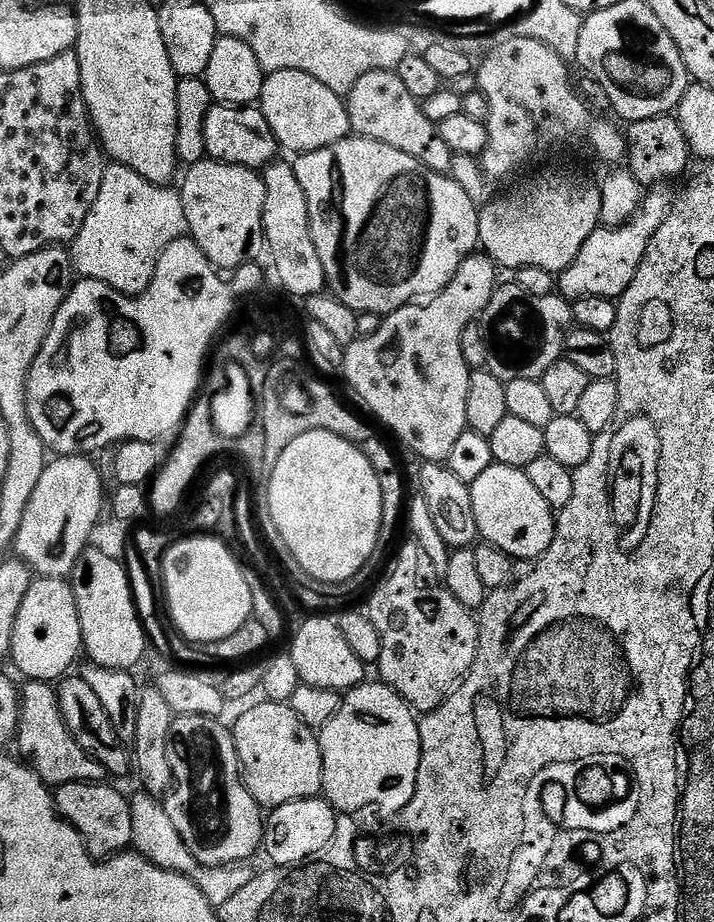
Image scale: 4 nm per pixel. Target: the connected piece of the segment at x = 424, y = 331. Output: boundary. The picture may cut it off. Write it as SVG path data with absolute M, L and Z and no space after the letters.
M483 254L467 256L458 266L454 278L437 296L427 302L413 302L381 319L375 334L359 337L344 349L342 379L352 387L352 392L413 452L424 462L447 461L454 442L469 431L466 418L466 394L470 394L469 369L462 358L462 334L469 324L486 310L490 298L496 293L497 265Z

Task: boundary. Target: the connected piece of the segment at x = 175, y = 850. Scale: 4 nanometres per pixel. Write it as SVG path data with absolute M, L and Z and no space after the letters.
M147 794L132 796L130 800L130 822L134 822L132 831L131 847L141 856L145 856L154 866L158 866L167 872L177 872L183 876L188 876L196 881L196 885L202 889L208 897L210 903L219 906L230 902L246 882L250 882L254 875L253 869L248 869L247 863L227 864L221 868L205 868L190 854L186 842L182 842L182 834L174 830L174 822L170 822L167 807L157 797Z

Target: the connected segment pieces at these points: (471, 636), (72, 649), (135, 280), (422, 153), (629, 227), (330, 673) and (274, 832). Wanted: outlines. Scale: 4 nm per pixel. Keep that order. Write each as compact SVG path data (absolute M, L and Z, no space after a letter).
M407 542L400 548L400 553L396 556L396 561L392 564L392 573L377 586L372 592L372 597L368 600L368 608L366 607L366 614L370 618L370 622L374 622L374 626L378 630L378 634L382 638L382 654L378 661L378 669L380 668L379 679L383 683L388 684L395 690L395 692L404 699L408 705L417 713L427 714L434 711L438 706L442 706L442 702L447 698L449 692L464 679L464 675L470 670L470 666L476 657L478 650L478 638L480 637L480 625L477 617L474 615L473 609L462 606L462 602L458 602L458 598L454 598L454 594L450 594L450 590L441 586L439 583L432 584L432 579L437 579L438 570L428 558L426 552L422 550L420 544L415 542Z
M33 579L14 622L11 663L16 663L17 670L29 681L56 682L73 671L72 663L82 656L83 647L84 635L71 583L67 579Z
M112 162L105 167L102 190L98 190L82 230L70 245L72 266L83 279L106 282L124 296L137 297L150 286L166 246L187 236L186 210L179 191L150 184L129 168Z
M376 68L373 72L367 72L348 92L345 104L355 135L368 137L386 146L394 146L394 150L410 154L410 158L422 162L422 166L435 172L450 172L453 159L450 146L438 139L438 128L434 120L420 112L421 101L416 100L410 90L406 90L402 78L398 78L395 71L387 72Z
M657 186L643 197L642 210L628 220L627 223L616 227L601 226L597 228L582 250L578 250L578 258L570 262L566 271L559 273L559 295L571 302L578 298L606 298L616 300L634 282L634 274L638 274L638 266L642 266L642 258L662 222L670 214L674 203L674 192L671 187Z
M316 614L308 620L296 632L296 637L292 640L290 654L294 658L294 666L298 666L301 684L309 684L322 690L331 692L346 693L350 689L365 683L366 666L354 650L346 643L346 638L342 638L342 630L338 630L335 619L327 615Z
M313 798L286 802L271 809L264 822L263 855L268 855L277 868L294 868L303 866L328 848L328 843L336 836L336 819L338 813L327 800Z

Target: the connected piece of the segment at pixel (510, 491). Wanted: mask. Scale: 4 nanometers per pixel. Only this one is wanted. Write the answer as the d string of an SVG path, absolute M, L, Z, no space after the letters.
M493 463L471 486L474 502L474 522L479 539L493 544L513 561L535 562L550 546L556 533L556 516L552 507L530 483L527 471L514 466Z

